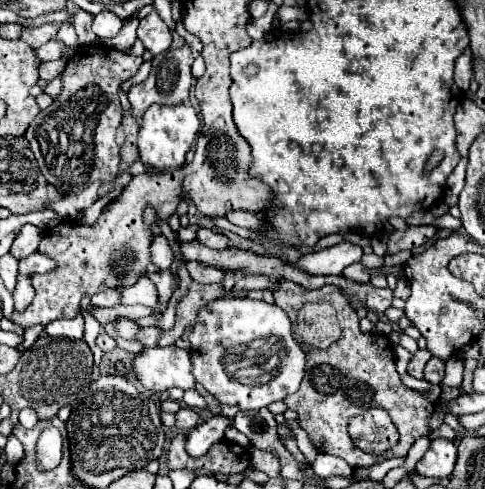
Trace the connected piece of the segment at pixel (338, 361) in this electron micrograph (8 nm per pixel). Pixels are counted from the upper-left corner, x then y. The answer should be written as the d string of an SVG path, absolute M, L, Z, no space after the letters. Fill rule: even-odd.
M280 279L278 283L280 285L274 289L274 303L280 309L284 309L292 321L294 321L294 315L298 315L298 307L302 307L302 303L308 303L312 293L316 293L314 295L316 299L326 299L328 303L334 303L338 315L342 315L342 339L338 339L338 343L334 343L334 347L328 347L326 351L304 347L304 353L306 353L304 379L300 383L300 389L294 395L288 395L284 399L284 403L300 415L298 423L310 435L314 447L322 453L342 457L352 469L376 465L392 457L408 455L412 443L430 431L428 421L432 413L432 403L424 399L418 391L404 387L394 365L394 349L388 337L364 335L358 327L358 315L354 307L346 299L346 295L342 295L342 291L338 291L338 287L334 285L324 285L316 291L310 291L286 279ZM376 405L386 405L400 433L398 443L380 457L364 453L358 447L354 447L348 435L348 419Z

